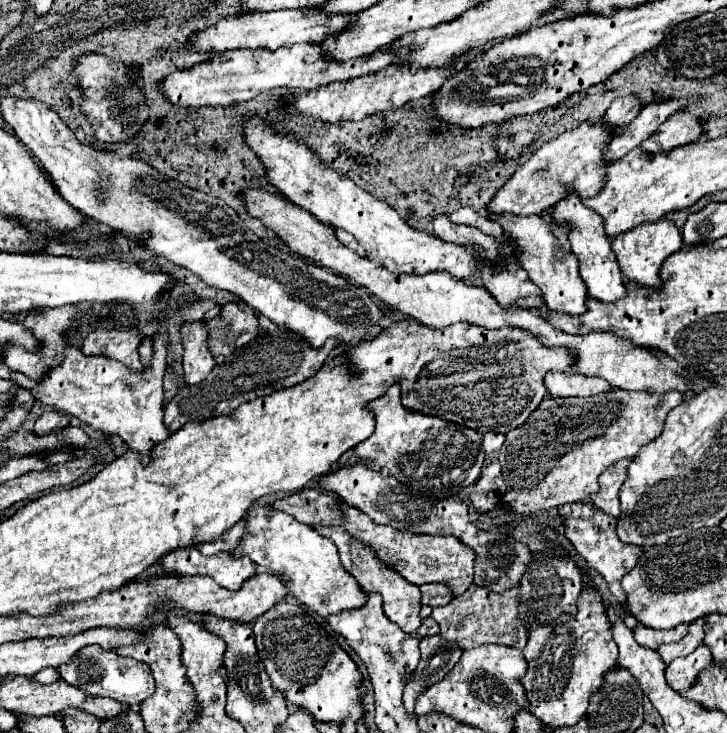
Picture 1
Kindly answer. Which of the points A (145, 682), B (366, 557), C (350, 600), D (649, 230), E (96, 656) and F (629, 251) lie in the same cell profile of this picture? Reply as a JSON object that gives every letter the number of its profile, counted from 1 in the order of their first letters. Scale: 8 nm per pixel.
{"A":1,"B":2,"C":3,"D":4,"E":1,"F":4}

